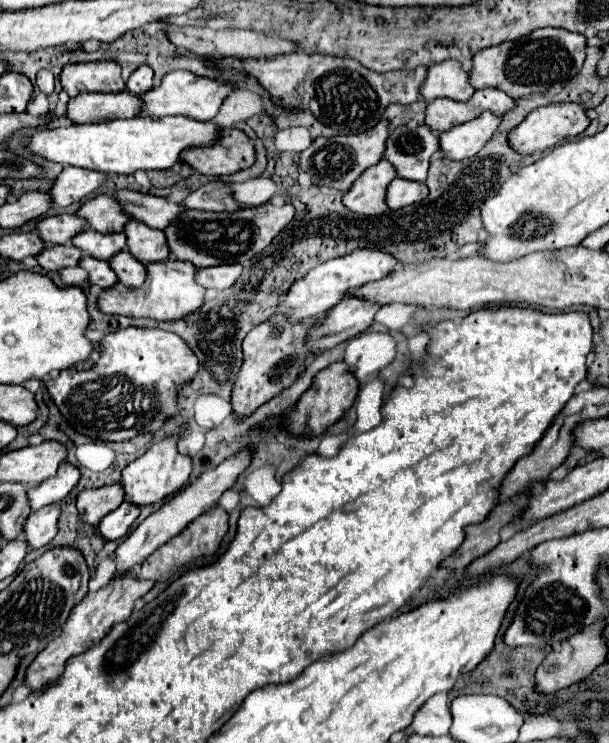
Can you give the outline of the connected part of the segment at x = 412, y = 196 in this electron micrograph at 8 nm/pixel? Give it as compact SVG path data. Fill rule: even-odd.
M395 178L387 188L385 202L391 210L399 210L403 206L409 206L409 204L423 200L427 194L429 194L429 190L423 182L411 182L411 180Z

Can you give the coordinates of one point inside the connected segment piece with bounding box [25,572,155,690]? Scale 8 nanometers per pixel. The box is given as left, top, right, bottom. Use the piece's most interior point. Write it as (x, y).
(92, 618)

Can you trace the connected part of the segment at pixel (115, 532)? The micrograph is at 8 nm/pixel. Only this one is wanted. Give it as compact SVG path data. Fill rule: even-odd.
M125 500L119 508L115 508L113 512L109 512L101 524L99 524L99 532L103 534L105 540L117 540L121 536L127 534L127 530L131 528L131 524L137 520L141 508L135 508L135 504L131 504L129 500Z

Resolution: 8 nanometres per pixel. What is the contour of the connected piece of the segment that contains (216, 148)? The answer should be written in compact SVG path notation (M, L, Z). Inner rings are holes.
M223 128L219 144L213 144L211 148L187 148L181 158L199 174L225 176L249 168L255 162L255 148L245 132Z

